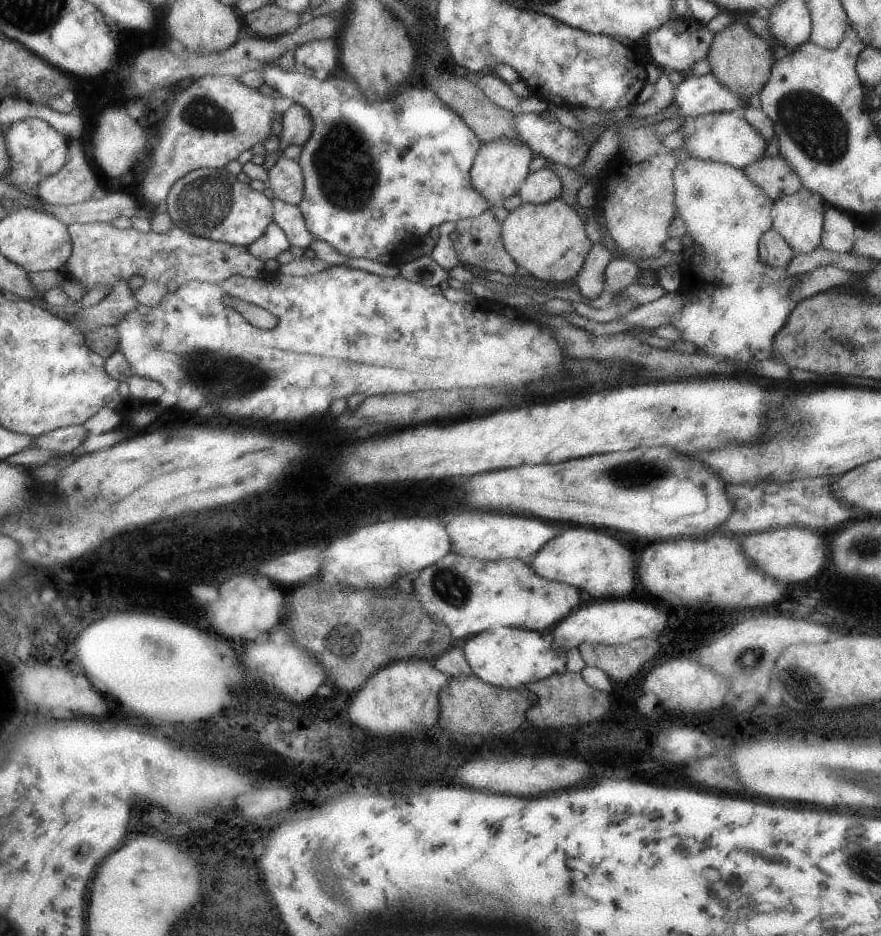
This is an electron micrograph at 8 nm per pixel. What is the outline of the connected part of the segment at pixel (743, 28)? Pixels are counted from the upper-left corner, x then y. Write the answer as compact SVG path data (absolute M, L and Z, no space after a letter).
M734 19L727 28L715 32L706 59L715 79L747 103L756 103L762 87L769 81L775 60L773 49L756 36L743 20Z

